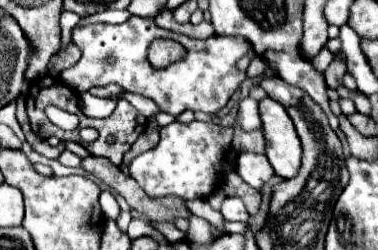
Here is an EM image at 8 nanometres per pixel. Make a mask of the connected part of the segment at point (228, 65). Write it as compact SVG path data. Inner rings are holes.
M132 16L128 22L112 26L112 24L78 24L72 28L72 44L80 48L82 58L76 66L72 66L70 70L66 70L62 74L62 82L70 84L72 90L76 92L88 92L92 86L108 86L108 84L118 84L122 86L126 92L134 92L134 94L142 94L146 98L152 98L158 108L162 112L174 114L178 116L184 110L202 110L208 114L216 114L220 108L226 106L226 102L230 100L230 96L238 90L238 86L244 82L246 72L240 72L236 68L236 62L250 50L250 42L246 38L234 38L234 36L212 36L206 40L194 40L170 30L162 30L154 24L152 18L140 18L140 16ZM156 38L170 38L180 42L186 48L186 56L182 60L172 64L168 64L166 68L152 68L146 54L148 54L148 46L152 40Z

